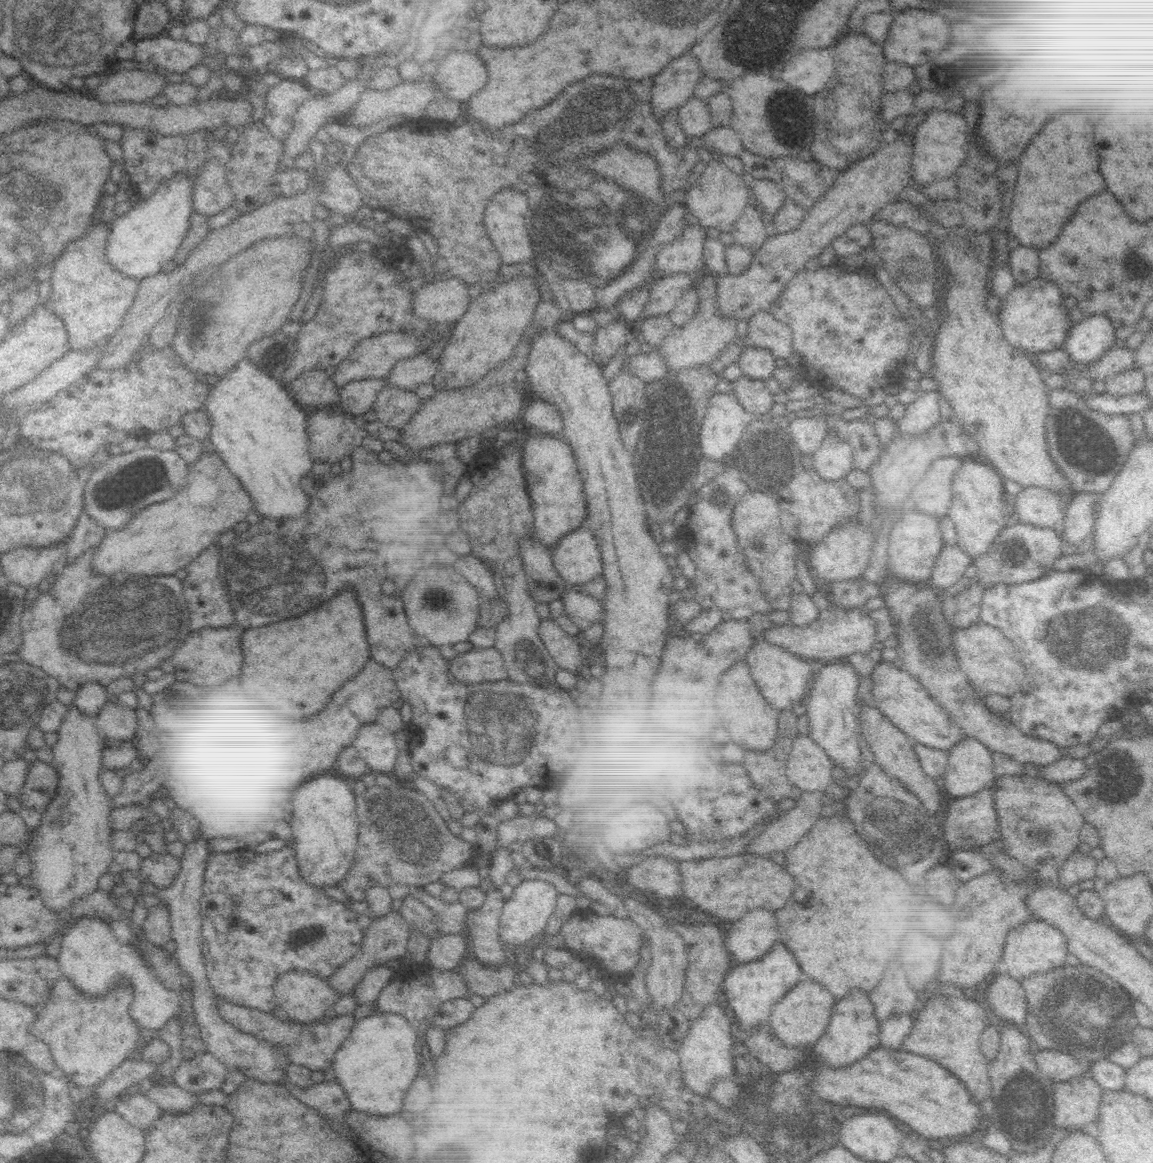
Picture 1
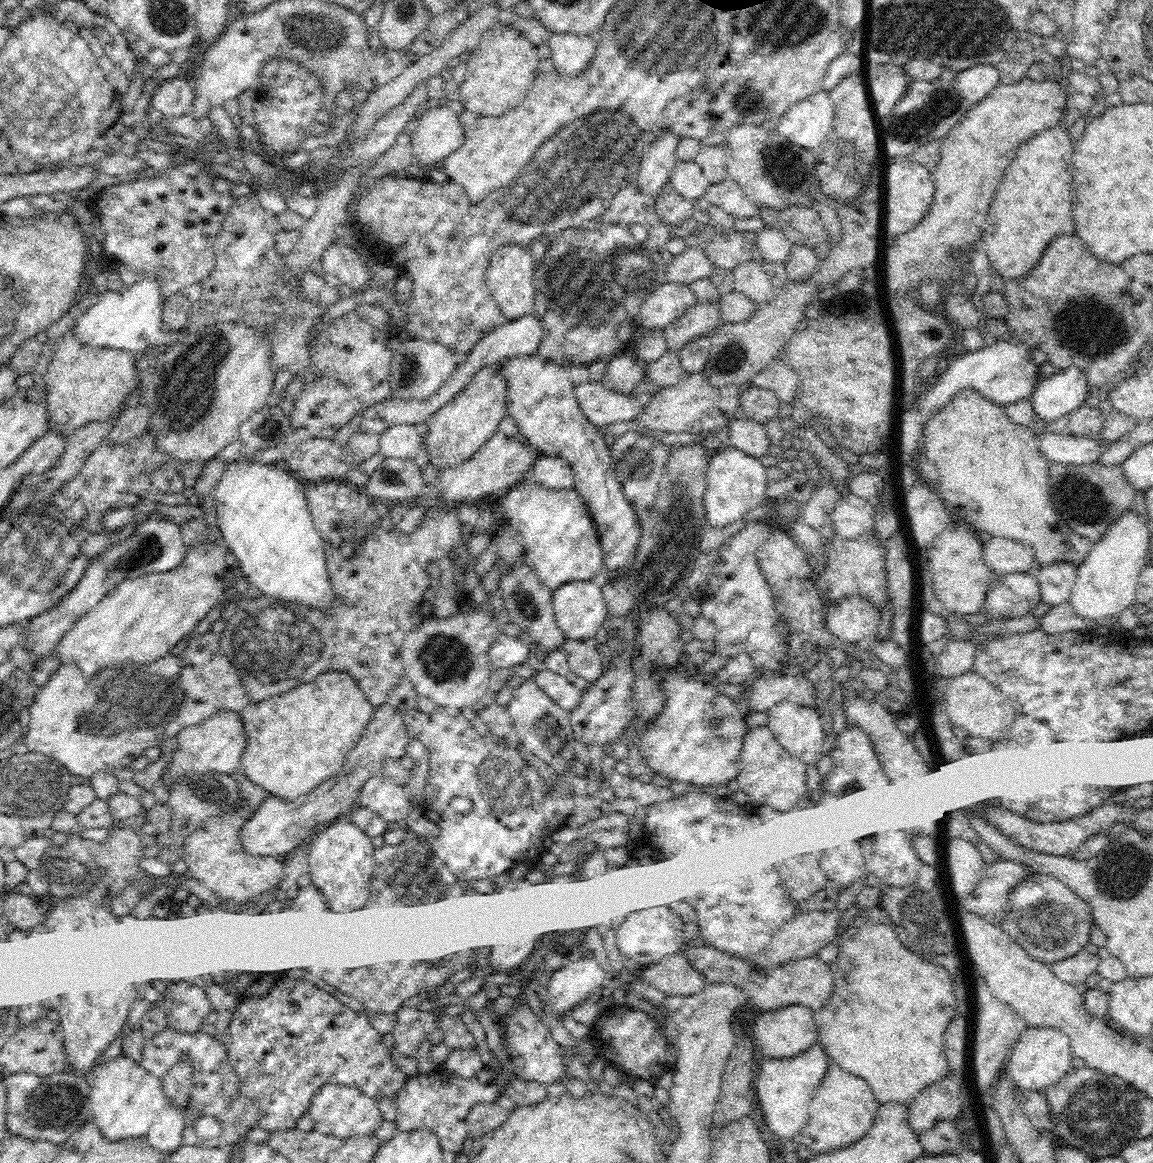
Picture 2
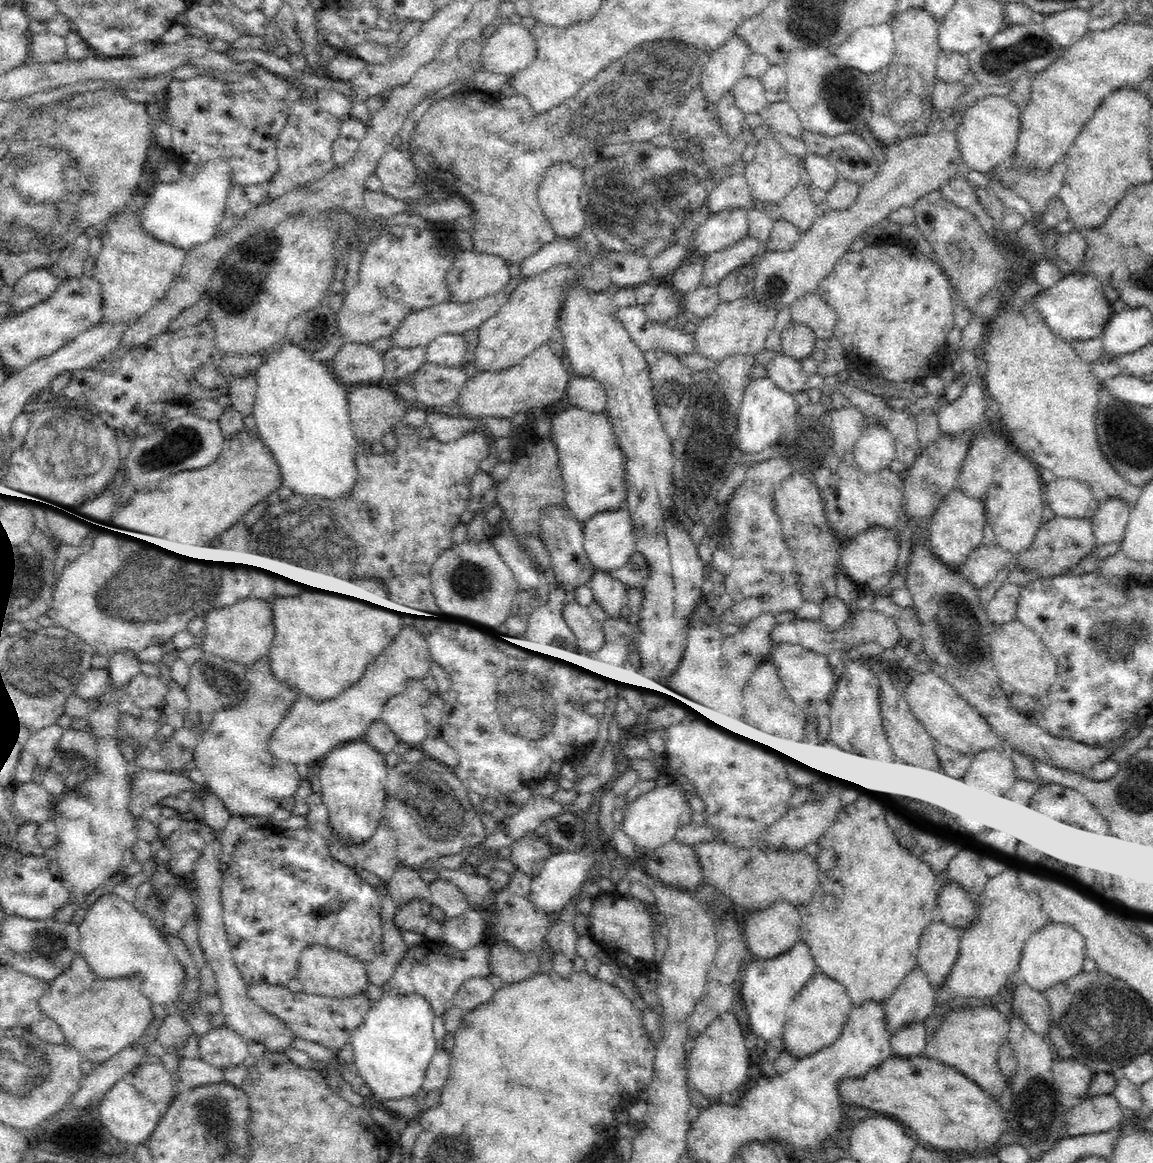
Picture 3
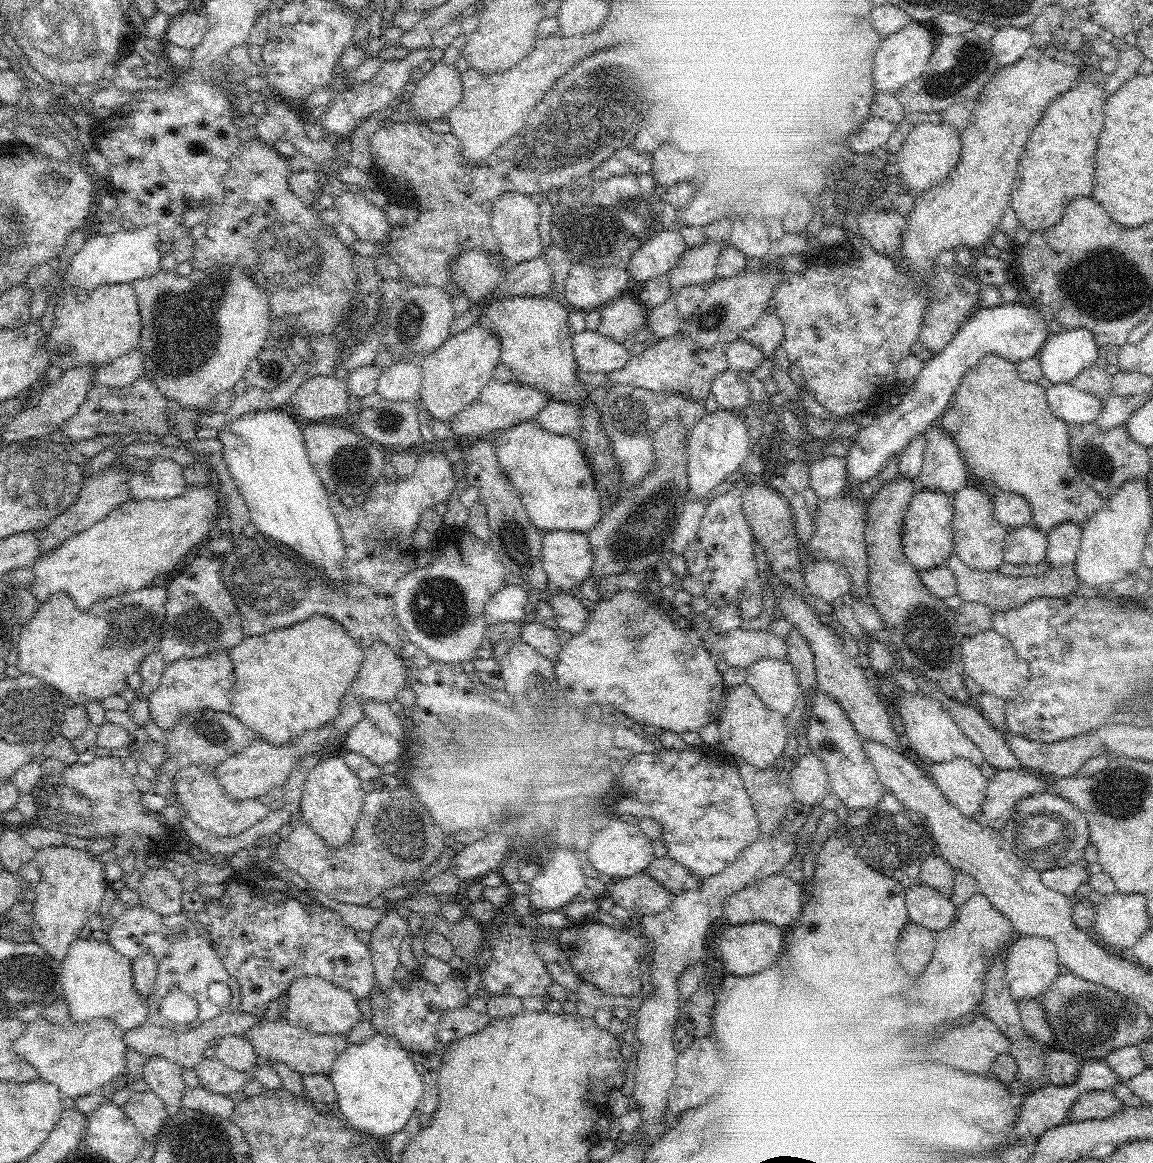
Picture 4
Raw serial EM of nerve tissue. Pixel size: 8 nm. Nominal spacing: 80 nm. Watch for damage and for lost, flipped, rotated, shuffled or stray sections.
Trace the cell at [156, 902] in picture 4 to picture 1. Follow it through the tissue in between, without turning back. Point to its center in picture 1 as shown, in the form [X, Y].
[161, 870]

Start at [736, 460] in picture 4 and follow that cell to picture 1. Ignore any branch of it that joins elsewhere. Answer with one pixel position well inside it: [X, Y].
[725, 422]

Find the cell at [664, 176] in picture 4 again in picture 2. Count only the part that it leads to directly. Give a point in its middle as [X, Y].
[673, 210]

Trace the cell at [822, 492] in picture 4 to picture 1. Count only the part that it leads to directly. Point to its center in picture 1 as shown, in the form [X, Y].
[834, 461]

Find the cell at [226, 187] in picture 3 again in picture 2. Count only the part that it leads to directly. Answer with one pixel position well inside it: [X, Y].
[128, 320]

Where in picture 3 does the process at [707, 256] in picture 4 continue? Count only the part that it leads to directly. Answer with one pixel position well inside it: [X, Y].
[716, 267]

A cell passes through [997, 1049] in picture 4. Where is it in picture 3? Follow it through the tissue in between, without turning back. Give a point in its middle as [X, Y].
[970, 1039]

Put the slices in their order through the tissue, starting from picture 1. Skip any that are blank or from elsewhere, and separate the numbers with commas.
1, 3, 2, 4

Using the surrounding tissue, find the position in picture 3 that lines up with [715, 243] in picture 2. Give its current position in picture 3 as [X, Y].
[767, 169]

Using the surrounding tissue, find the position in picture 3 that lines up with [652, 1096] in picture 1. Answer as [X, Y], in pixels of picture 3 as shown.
[666, 1086]

